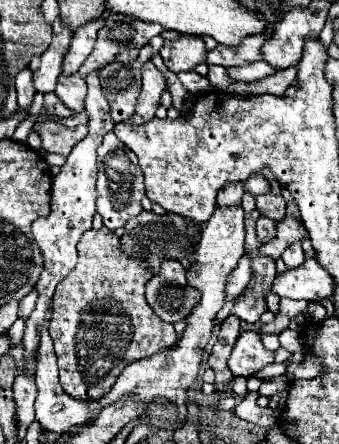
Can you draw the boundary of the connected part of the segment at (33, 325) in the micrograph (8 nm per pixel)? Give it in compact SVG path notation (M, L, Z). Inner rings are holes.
M91 72L91 76L85 78L89 92L85 98L85 112L91 116L89 120L89 134L71 150L71 154L67 156L65 166L61 168L61 172L53 178L53 200L51 200L51 212L47 218L39 218L33 222L33 236L35 242L39 244L43 256L45 256L45 266L43 272L39 276L37 282L37 292L39 292L39 300L35 306L35 312L27 318L27 330L25 330L25 360L27 358L37 358L37 348L39 348L39 330L45 324L45 314L47 314L47 306L53 298L55 286L75 268L77 262L77 250L75 244L79 242L81 234L87 232L91 228L93 222L93 214L95 214L95 200L97 200L97 190L95 190L95 178L97 178L97 148L103 142L103 136L107 132L111 132L115 128L115 120L111 120L109 114L109 104L107 98L101 90L99 84L99 72Z

